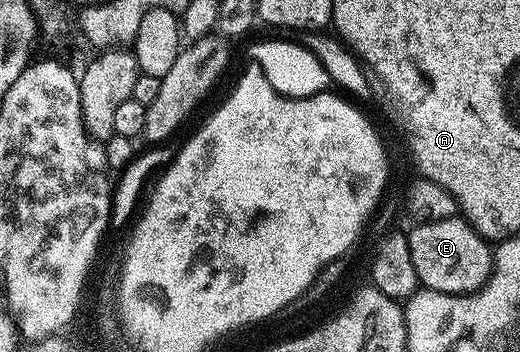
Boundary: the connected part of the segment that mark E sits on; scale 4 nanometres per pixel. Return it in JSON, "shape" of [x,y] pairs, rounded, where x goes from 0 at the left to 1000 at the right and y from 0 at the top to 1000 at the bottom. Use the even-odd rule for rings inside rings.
{"shape":[[[875,614],[862,625],[806,631],[794,648],[798,653],[785,665],[792,750],[800,750],[804,798],[817,821],[856,835],[908,835],[935,810],[950,770],[950,710],[902,628]]]}

